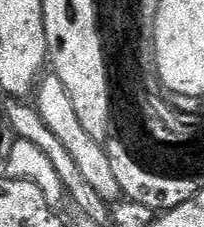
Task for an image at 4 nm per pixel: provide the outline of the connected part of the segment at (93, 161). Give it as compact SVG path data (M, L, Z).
M44 73L36 81L33 91L33 105L38 110L45 126L49 128L49 131L53 132L54 136L60 138L66 151L69 152L70 156L73 156L73 161L77 164L77 169L83 177L83 183L92 189L96 199L102 200L104 198L105 201L113 201L112 203L114 203L121 193L117 179L113 176L113 171L109 166L109 156L104 150L104 145L97 143L93 140L93 137L85 132L84 126L81 125L73 110L73 104L69 100L69 93L55 73Z

